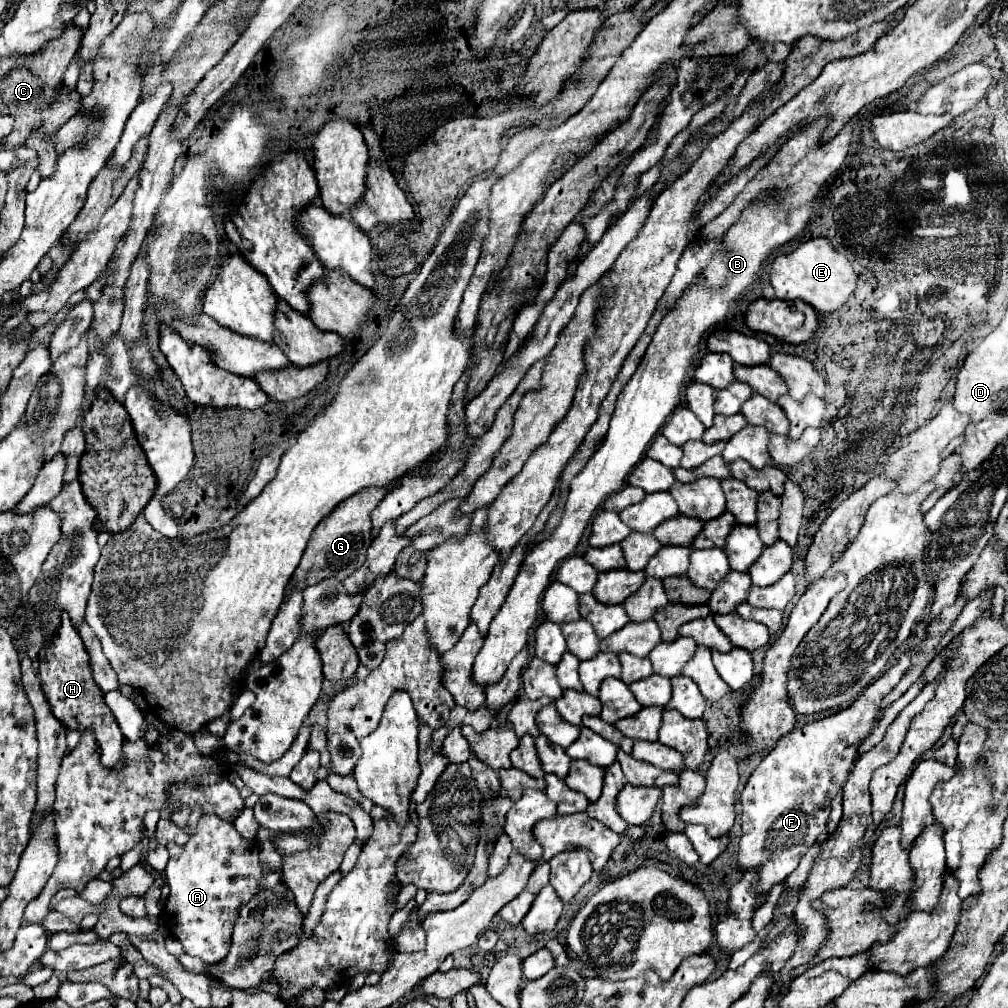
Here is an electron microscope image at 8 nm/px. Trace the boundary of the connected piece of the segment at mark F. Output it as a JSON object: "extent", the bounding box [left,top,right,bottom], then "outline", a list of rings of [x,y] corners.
{"extent":[738,646,918,898],"outline":[[[918,646],[908,648],[900,656],[898,664],[894,664],[874,684],[870,684],[864,694],[846,710],[840,710],[828,718],[816,720],[782,736],[748,778],[748,784],[740,796],[742,838],[738,862],[742,870],[760,866],[756,892],[760,892],[762,898],[774,884],[782,882],[798,866],[800,858],[826,830],[830,804],[844,786],[850,768],[854,768],[860,744],[868,738],[868,734],[876,728],[876,722],[882,718],[884,696],[890,694],[892,688],[902,680],[916,652]]]}

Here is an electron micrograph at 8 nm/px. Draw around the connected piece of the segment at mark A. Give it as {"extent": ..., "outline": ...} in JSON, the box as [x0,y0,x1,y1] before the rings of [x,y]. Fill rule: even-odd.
{"extent":[164,814,284,964],"outline":[[[204,814],[190,840],[182,846],[168,844],[168,852],[170,860],[164,874],[170,896],[164,904],[164,928],[182,942],[186,954],[198,956],[206,964],[216,964],[228,954],[240,906],[246,906],[262,890],[270,890],[278,900],[284,900],[280,870],[264,872],[258,858],[258,844],[246,840],[234,824],[214,814]]]}

